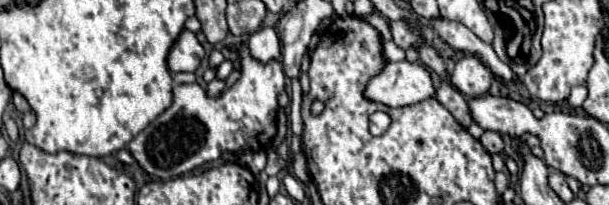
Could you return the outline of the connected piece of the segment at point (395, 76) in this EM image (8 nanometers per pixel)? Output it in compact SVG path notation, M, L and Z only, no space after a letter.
M386 62L384 68L372 76L366 84L364 98L400 108L406 104L416 104L434 96L434 84L430 74L418 64L404 62Z

